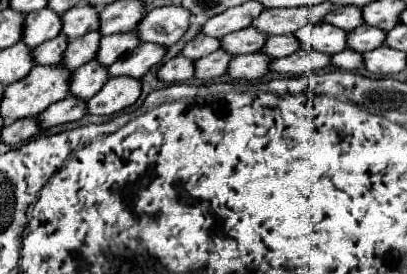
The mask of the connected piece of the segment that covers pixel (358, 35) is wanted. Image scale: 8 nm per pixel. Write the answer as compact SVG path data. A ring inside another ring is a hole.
M357 26L357 30L351 30L347 34L347 46L355 52L369 52L377 46L381 46L381 42L385 40L385 32L377 30L375 26Z

